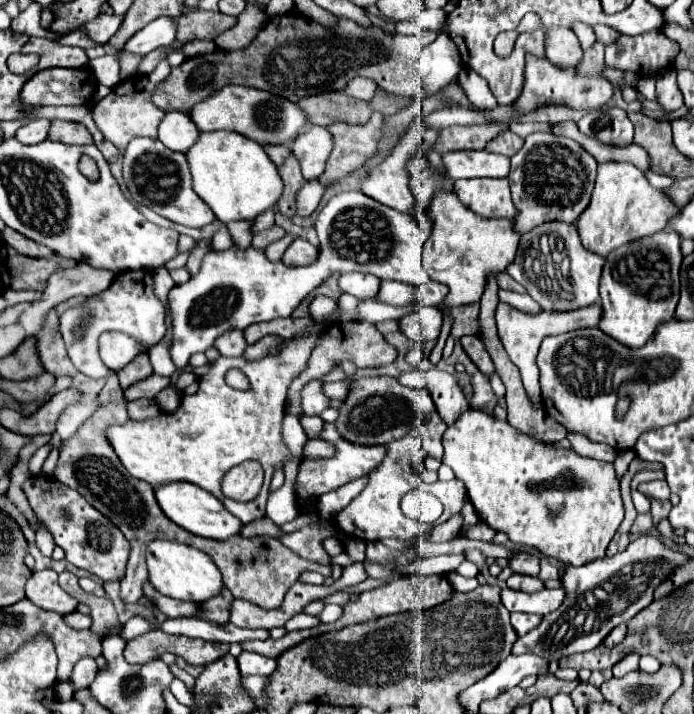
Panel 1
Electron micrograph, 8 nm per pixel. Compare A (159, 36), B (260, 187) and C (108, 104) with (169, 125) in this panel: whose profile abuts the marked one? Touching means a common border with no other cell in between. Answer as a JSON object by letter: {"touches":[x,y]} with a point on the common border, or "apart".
{"A":"apart","B":{"touches":[194,144]},"C":{"touches":[159,125]}}

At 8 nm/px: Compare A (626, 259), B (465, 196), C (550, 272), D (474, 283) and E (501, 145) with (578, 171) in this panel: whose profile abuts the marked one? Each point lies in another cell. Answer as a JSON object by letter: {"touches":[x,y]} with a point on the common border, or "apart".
{"A":"apart","B":{"touches":[511,198]},"C":{"touches":[548,222]},"D":{"touches":[514,228]},"E":{"touches":[519,149]}}

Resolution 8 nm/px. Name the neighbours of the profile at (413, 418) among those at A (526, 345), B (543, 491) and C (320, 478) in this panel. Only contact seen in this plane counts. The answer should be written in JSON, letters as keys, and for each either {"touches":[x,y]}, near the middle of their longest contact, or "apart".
{"A":"apart","B":{"touches":[442,444]},"C":{"touches":[354,442]}}

